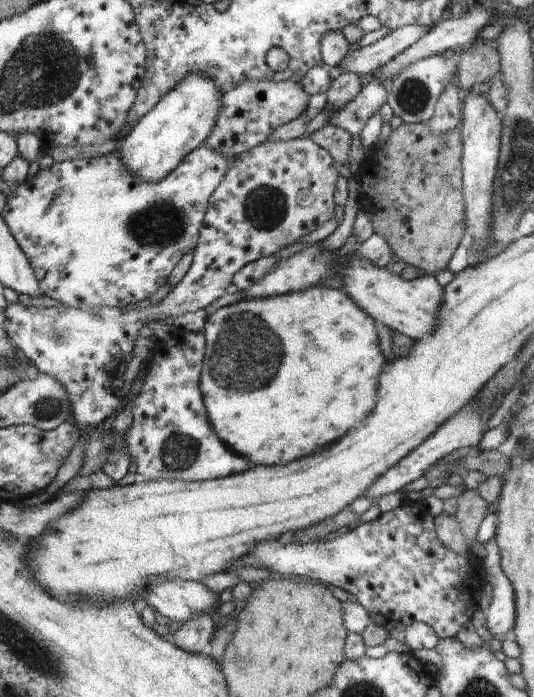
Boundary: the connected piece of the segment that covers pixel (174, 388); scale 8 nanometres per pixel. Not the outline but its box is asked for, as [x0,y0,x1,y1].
[124,327,251,481]

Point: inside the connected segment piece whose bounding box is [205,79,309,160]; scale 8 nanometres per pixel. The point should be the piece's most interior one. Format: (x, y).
(249, 114)

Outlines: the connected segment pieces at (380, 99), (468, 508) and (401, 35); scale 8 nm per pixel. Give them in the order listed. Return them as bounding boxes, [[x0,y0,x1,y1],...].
[[329,80,388,136],[455,489,488,548],[341,25,429,77]]

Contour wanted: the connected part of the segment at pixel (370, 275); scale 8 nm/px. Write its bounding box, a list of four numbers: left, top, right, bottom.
[341,255,444,341]

